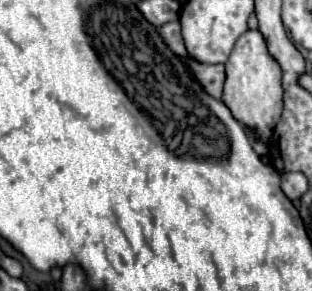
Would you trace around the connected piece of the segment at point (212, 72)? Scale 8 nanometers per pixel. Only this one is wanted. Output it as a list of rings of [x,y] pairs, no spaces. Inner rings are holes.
[[[186,61],[186,63],[190,67],[190,71],[194,73],[194,77],[202,83],[206,93],[220,99],[222,89],[224,89],[224,81],[226,81],[224,65],[206,65],[200,61]]]

